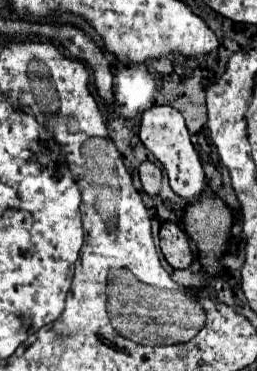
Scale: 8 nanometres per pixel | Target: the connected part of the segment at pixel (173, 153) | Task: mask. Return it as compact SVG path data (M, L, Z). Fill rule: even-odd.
M153 105L151 109L147 109L141 117L141 129L139 129L139 137L143 141L143 145L159 159L159 163L165 167L167 177L171 181L171 189L185 199L191 199L195 195L199 195L205 189L205 175L203 175L203 167L201 161L197 157L197 151L189 139L189 131L185 127L185 119L183 115L169 107L169 105Z

